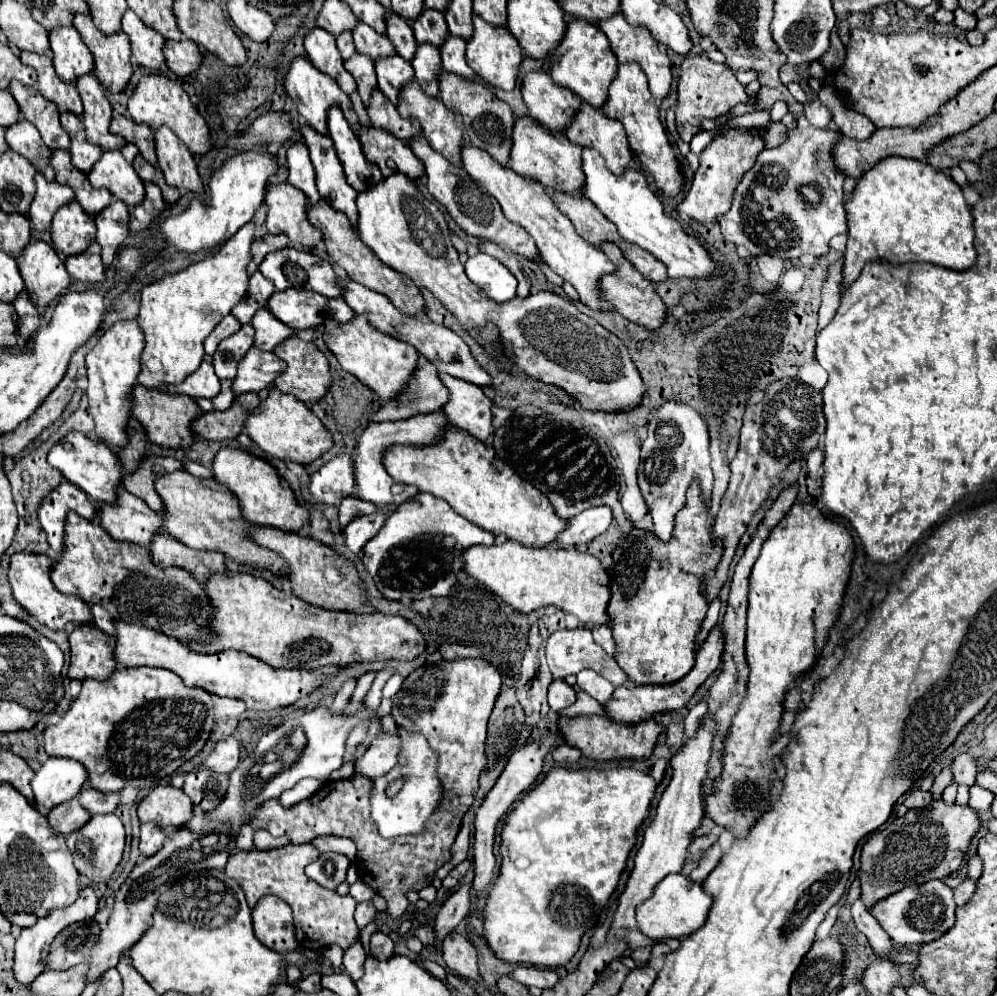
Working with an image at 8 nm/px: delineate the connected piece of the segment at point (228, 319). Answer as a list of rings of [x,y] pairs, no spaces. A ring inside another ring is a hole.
[[[227,314],[217,326],[215,326],[215,330],[205,338],[205,352],[207,354],[215,354],[215,350],[217,350],[217,344],[221,342],[221,340],[225,340],[227,336],[231,336],[233,332],[237,332],[241,328],[241,324],[231,316],[231,314]]]

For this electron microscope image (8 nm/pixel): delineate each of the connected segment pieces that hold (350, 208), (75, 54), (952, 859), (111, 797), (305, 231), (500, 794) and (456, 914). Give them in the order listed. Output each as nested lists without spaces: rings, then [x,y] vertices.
[[[307,124],[299,126],[299,132],[305,138],[305,144],[311,152],[319,194],[327,198],[331,206],[335,206],[335,210],[343,210],[349,216],[351,224],[357,226],[357,206],[355,206],[357,192],[349,186],[349,182],[345,182],[347,178],[343,174],[343,166],[337,158],[331,138],[311,130],[311,126]]]
[[[57,26],[49,32],[53,66],[61,80],[75,82],[79,76],[93,70],[93,54],[81,42],[75,26]]]
[[[933,800],[925,808],[907,810],[905,816],[895,818],[883,830],[877,830],[875,834],[871,834],[871,838],[865,842],[863,852],[861,852],[861,870],[859,870],[861,900],[867,904],[867,908],[871,908],[877,900],[887,898],[889,894],[903,890],[907,884],[923,884],[923,882],[929,882],[933,878],[951,876],[955,870],[959,870],[961,862],[965,860],[969,842],[977,834],[979,826],[981,826],[979,812],[971,806],[961,806],[961,804],[949,806],[943,800]]]
[[[85,786],[77,794],[77,800],[83,808],[89,810],[89,814],[107,814],[117,808],[119,794],[103,794],[99,790],[91,790],[89,786]]]
[[[289,182],[271,184],[265,194],[269,234],[285,234],[297,248],[313,248],[321,232],[307,220],[307,196]]]
[[[543,736],[543,738],[539,738],[537,742],[527,744],[527,746],[523,746],[521,750],[517,750],[517,752],[509,758],[509,762],[507,762],[503,774],[499,776],[497,784],[491,788],[491,792],[489,792],[487,798],[485,798],[485,802],[483,802],[481,808],[477,810],[477,816],[475,816],[475,842],[473,842],[473,862],[475,862],[473,888],[475,888],[477,892],[481,892],[481,890],[485,890],[487,886],[491,886],[493,880],[495,880],[495,876],[497,876],[497,874],[495,874],[497,862],[495,862],[495,854],[493,854],[493,844],[495,844],[495,830],[497,830],[499,820],[509,812],[509,808],[513,806],[513,802],[517,800],[517,796],[523,794],[523,792],[535,782],[535,778],[537,778],[539,772],[541,772],[543,758],[547,756],[547,752],[549,752],[553,746],[561,744],[561,742],[563,742],[563,738]]]
[[[469,882],[461,884],[461,888],[455,894],[451,894],[447,898],[447,902],[443,904],[443,908],[439,910],[439,914],[435,918],[437,940],[443,940],[465,918],[465,914],[469,910],[469,890],[471,890]]]

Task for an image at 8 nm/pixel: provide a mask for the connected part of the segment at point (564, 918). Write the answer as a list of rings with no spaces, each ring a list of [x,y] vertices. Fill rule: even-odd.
[[[617,766],[607,770],[551,768],[543,782],[515,804],[501,832],[501,874],[491,888],[483,910],[483,936],[501,960],[527,964],[531,964],[531,960],[547,960],[549,964],[535,966],[557,968],[565,966],[573,958],[581,936],[597,924],[593,904],[605,908],[619,884],[627,856],[637,842],[637,828],[649,816],[655,788],[655,778],[633,766]]]

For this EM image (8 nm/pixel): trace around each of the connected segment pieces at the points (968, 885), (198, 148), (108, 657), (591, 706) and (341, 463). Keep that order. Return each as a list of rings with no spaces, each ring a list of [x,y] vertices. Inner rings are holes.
[[[965,878],[965,882],[959,884],[959,886],[953,890],[953,894],[955,894],[955,904],[957,904],[957,906],[965,906],[965,902],[971,900],[973,892],[975,892],[975,882],[973,882],[971,878]]]
[[[145,74],[141,76],[139,84],[135,86],[133,94],[129,96],[127,110],[135,122],[143,122],[151,126],[151,130],[157,130],[159,126],[169,126],[193,154],[205,154],[213,146],[209,138],[209,126],[203,120],[203,116],[197,112],[197,108],[191,104],[187,92],[177,84],[175,80],[169,80],[163,74]]]
[[[77,624],[69,632],[69,648],[69,678],[105,680],[115,670],[115,638],[93,628],[91,624]]]
[[[581,691],[577,693],[576,702],[573,705],[559,711],[558,717],[573,717],[578,715],[591,714],[605,716],[606,712],[603,705],[599,704],[599,702],[597,702],[594,698],[589,696],[586,692]]]
[[[341,454],[325,466],[321,466],[309,484],[309,494],[325,504],[339,504],[343,498],[351,496],[355,490],[353,462],[351,456]]]

